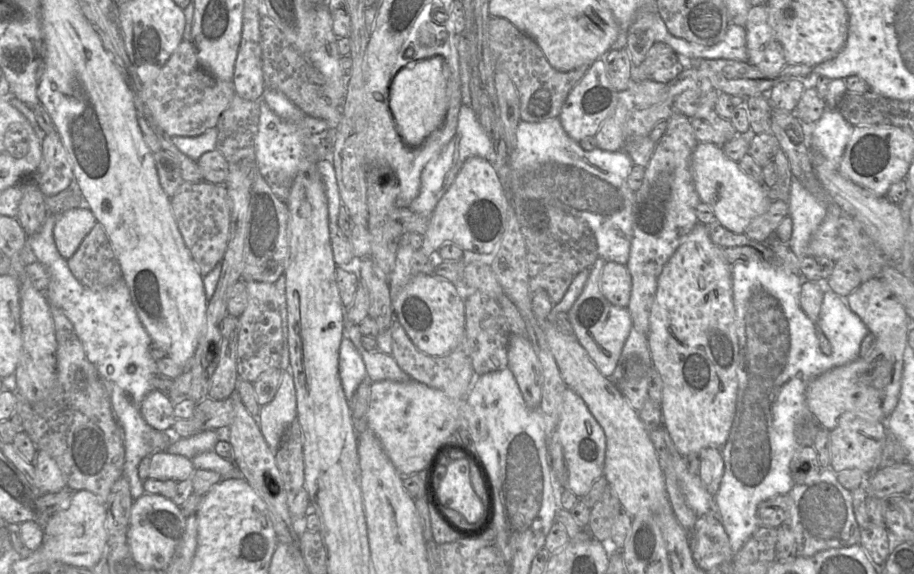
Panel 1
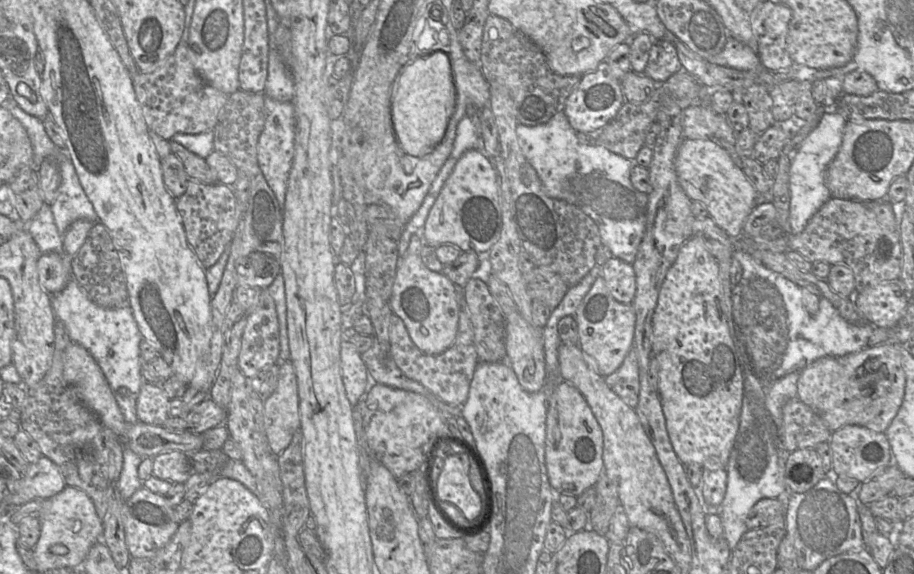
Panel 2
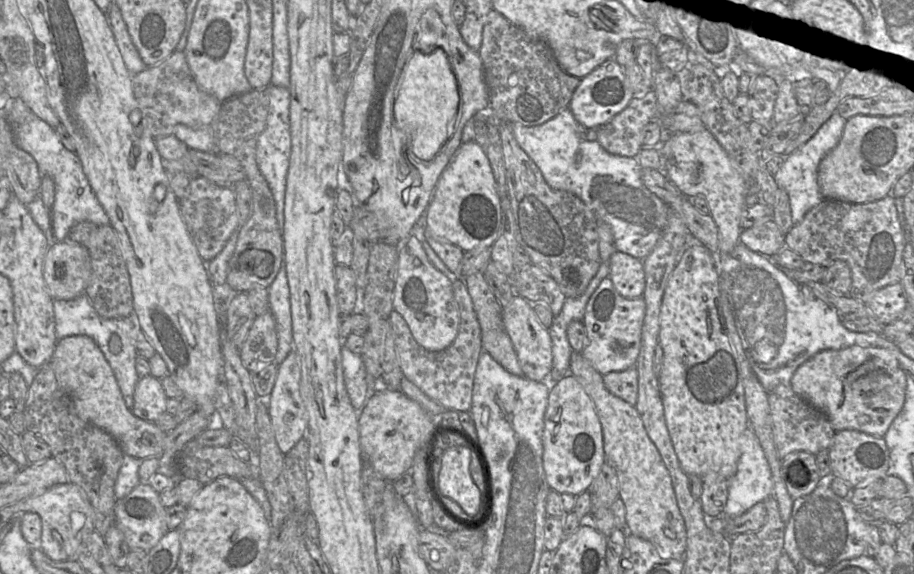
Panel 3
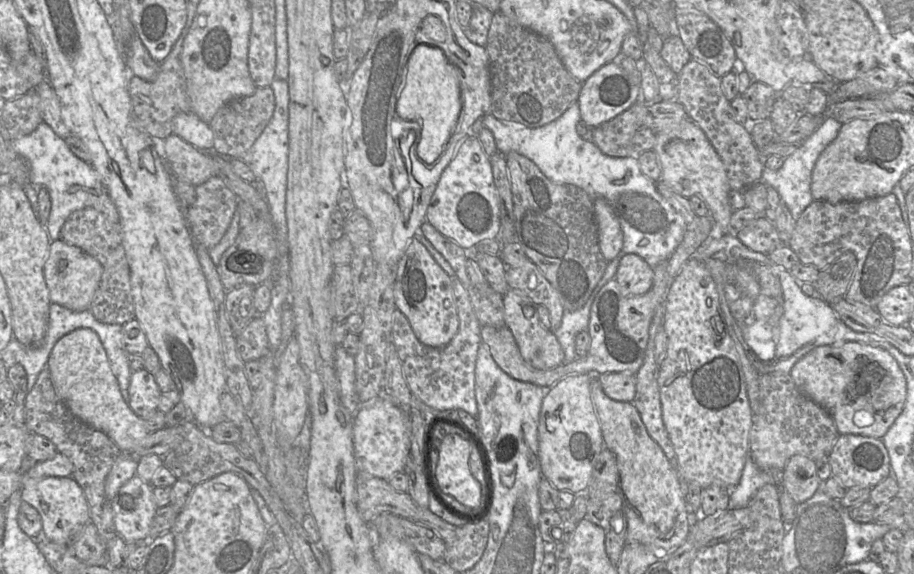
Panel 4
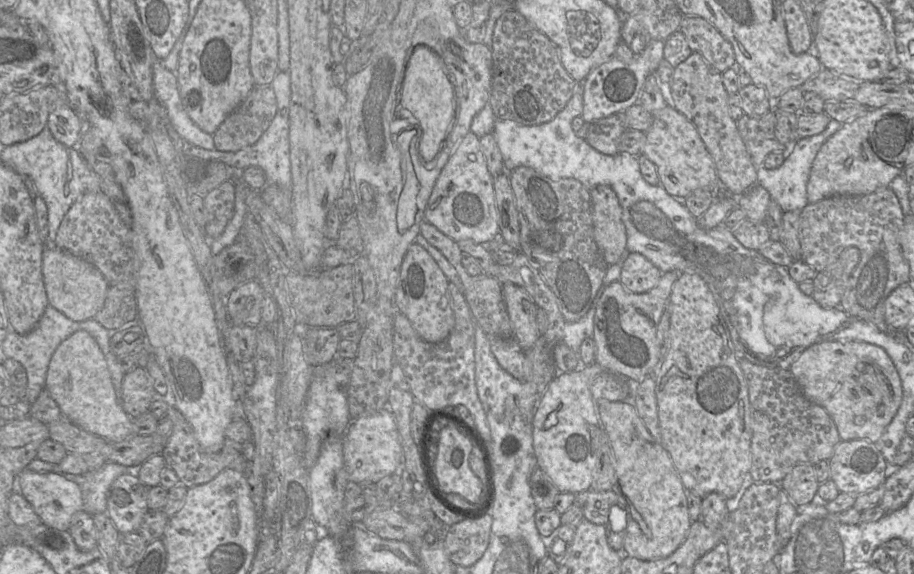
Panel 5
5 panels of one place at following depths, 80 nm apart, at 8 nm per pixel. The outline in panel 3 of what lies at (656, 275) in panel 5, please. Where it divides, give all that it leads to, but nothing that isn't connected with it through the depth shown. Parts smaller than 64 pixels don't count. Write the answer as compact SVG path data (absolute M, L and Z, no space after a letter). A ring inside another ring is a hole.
M615 251L608 260L609 275L617 292L629 299L641 297L645 289L643 261Z

